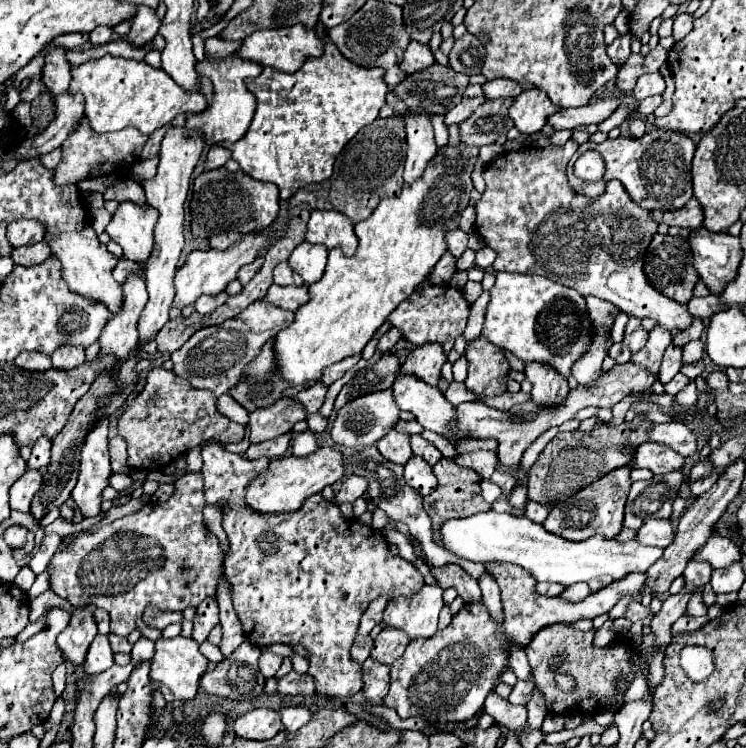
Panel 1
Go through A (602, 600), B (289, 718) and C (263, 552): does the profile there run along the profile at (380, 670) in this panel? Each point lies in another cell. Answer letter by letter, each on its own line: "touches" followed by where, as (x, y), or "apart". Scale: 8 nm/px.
A: touches (389, 684)
B: apart
C: touches (362, 678)

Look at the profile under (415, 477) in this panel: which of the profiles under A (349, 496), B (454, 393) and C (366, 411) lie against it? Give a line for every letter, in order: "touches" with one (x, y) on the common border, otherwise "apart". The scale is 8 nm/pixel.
A: apart
B: apart
C: apart

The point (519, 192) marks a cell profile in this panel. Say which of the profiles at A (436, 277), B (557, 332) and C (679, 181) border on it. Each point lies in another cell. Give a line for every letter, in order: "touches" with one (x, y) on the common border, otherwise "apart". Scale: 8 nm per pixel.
A: apart
B: touches (546, 278)
C: touches (603, 186)

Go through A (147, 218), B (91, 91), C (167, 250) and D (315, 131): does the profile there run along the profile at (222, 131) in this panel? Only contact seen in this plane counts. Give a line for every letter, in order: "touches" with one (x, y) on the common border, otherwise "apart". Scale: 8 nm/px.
A: apart
B: touches (197, 112)
C: touches (197, 133)
D: touches (255, 101)

